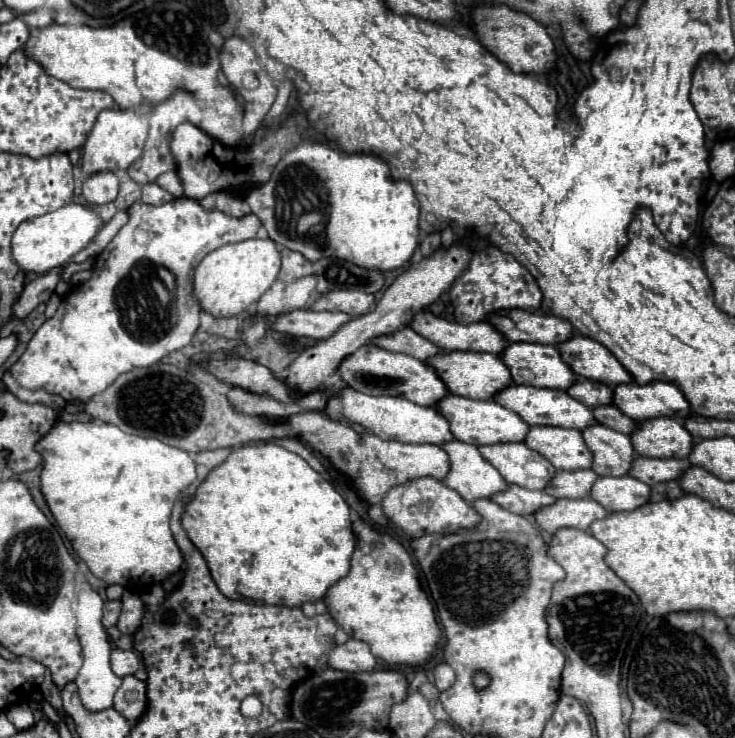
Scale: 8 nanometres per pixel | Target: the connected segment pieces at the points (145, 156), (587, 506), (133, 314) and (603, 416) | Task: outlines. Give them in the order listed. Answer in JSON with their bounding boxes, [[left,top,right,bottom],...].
[[128,91,202,185],[534,497,608,533],[10,197,262,403],[592,405,638,435]]

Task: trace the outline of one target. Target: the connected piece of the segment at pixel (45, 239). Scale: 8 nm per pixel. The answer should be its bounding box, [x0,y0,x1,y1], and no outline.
[12,203,102,273]

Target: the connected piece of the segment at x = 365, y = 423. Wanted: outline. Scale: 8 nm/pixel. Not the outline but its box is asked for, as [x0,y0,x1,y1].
[342,387,454,445]

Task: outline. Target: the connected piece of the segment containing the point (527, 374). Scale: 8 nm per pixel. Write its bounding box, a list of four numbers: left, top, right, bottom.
[502,343,576,389]

